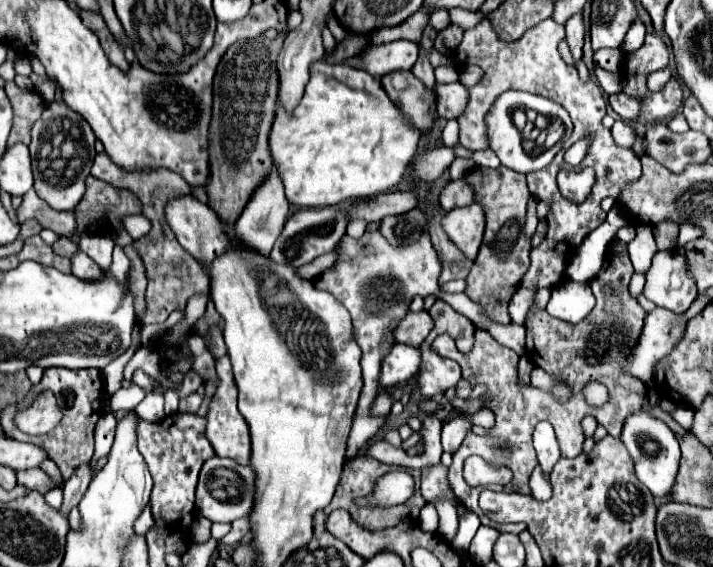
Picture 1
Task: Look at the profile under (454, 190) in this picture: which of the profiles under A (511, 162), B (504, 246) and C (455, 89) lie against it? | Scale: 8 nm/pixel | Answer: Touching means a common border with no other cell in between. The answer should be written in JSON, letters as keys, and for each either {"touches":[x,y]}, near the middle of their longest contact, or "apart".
{"A":"apart","B":{"touches":[472,187]},"C":"apart"}

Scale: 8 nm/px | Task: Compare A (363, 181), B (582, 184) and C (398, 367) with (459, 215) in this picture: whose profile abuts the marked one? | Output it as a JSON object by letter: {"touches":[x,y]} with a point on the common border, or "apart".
{"A":"apart","B":"apart","C":"apart"}

